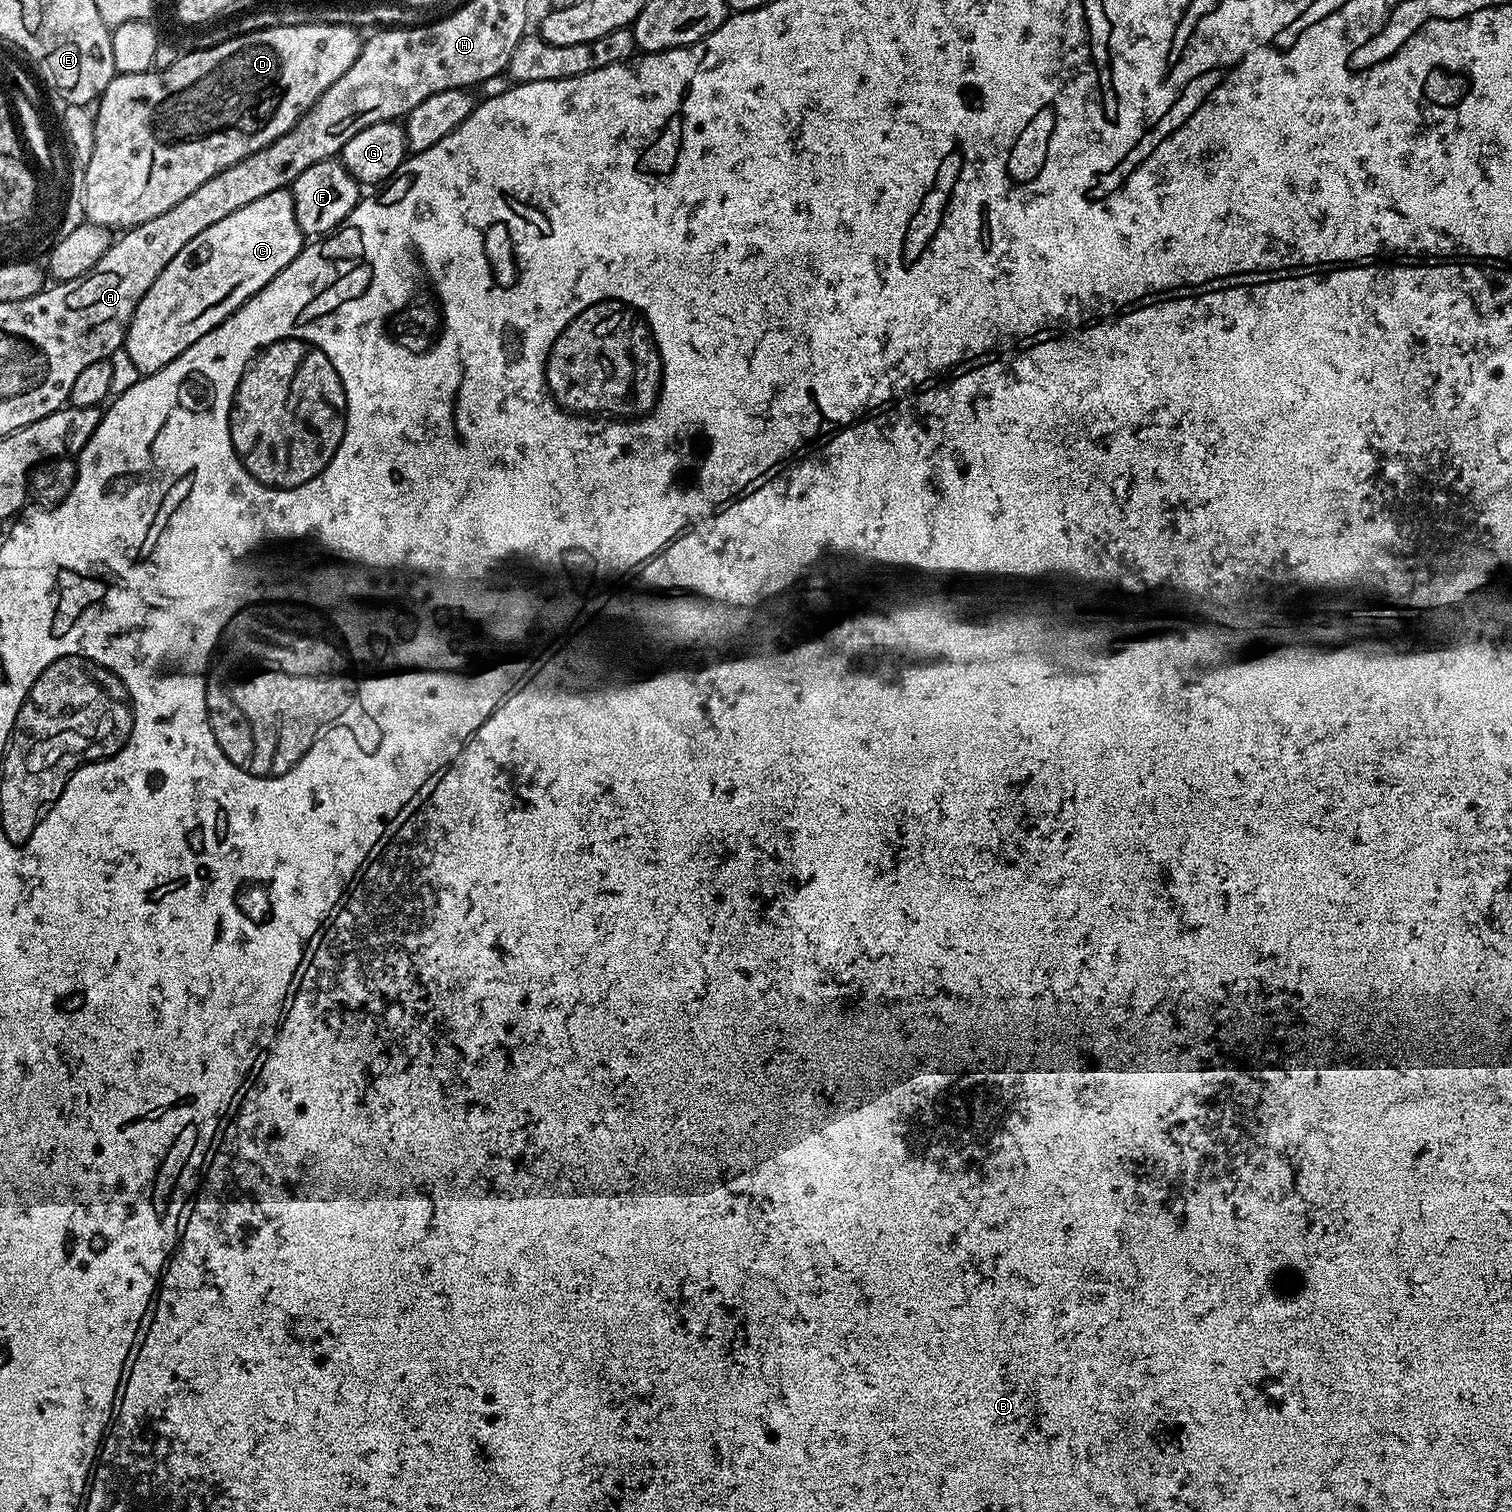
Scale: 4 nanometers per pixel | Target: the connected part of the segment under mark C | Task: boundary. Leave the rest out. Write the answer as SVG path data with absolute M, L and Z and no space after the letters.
M288 188L273 190L270 194L264 195L263 198L257 198L255 202L242 206L242 210L234 210L230 214L226 214L226 218L222 218L222 222L214 222L214 226L206 226L206 230L202 230L202 234L190 238L190 242L186 242L186 246L182 246L182 250L178 250L178 254L174 254L174 258L165 266L162 274L158 274L158 278L154 278L150 290L146 290L146 294L136 304L132 321L128 324L128 332L124 335L123 355L128 355L128 360L137 368L137 373L147 374L162 370L162 366L166 366L174 358L178 358L178 354L182 354L190 345L198 342L198 338L202 338L210 330L218 327L229 314L237 312L254 293L265 288L283 268L290 266L290 262L294 262L294 258L299 254L305 243L306 237L298 226L298 218L294 218L294 200Z

